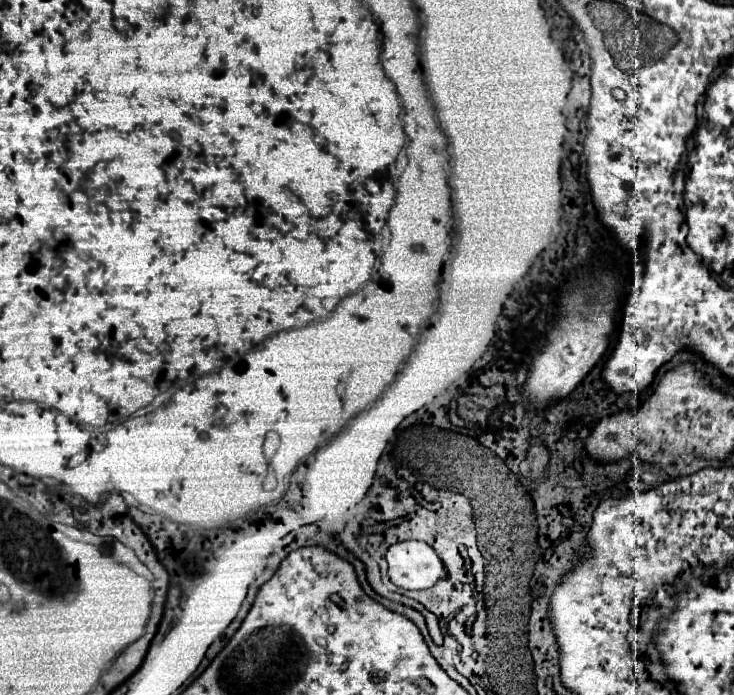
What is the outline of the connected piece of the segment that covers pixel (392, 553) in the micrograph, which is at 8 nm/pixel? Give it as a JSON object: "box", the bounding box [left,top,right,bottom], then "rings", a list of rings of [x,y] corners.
{"box":[388,541,444,589],"rings":[[[424,541],[394,543],[388,553],[388,575],[402,589],[430,589],[444,577],[444,565],[436,551]]]}

